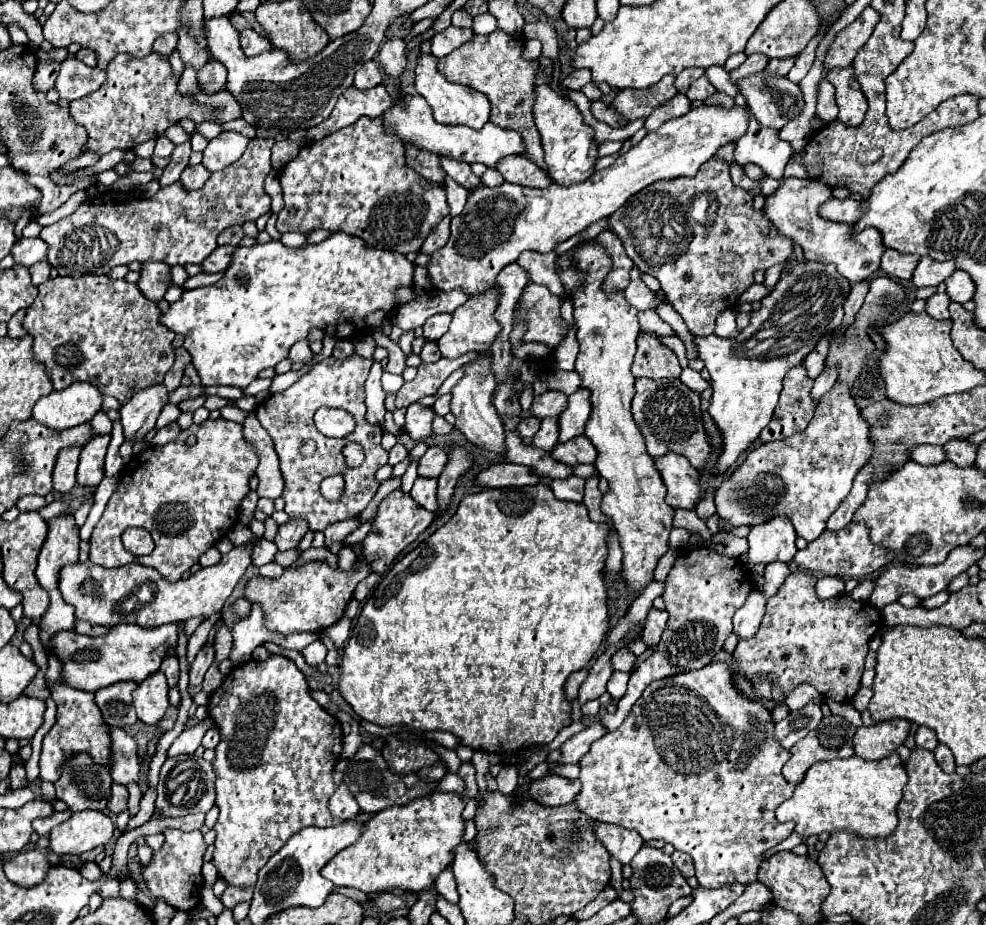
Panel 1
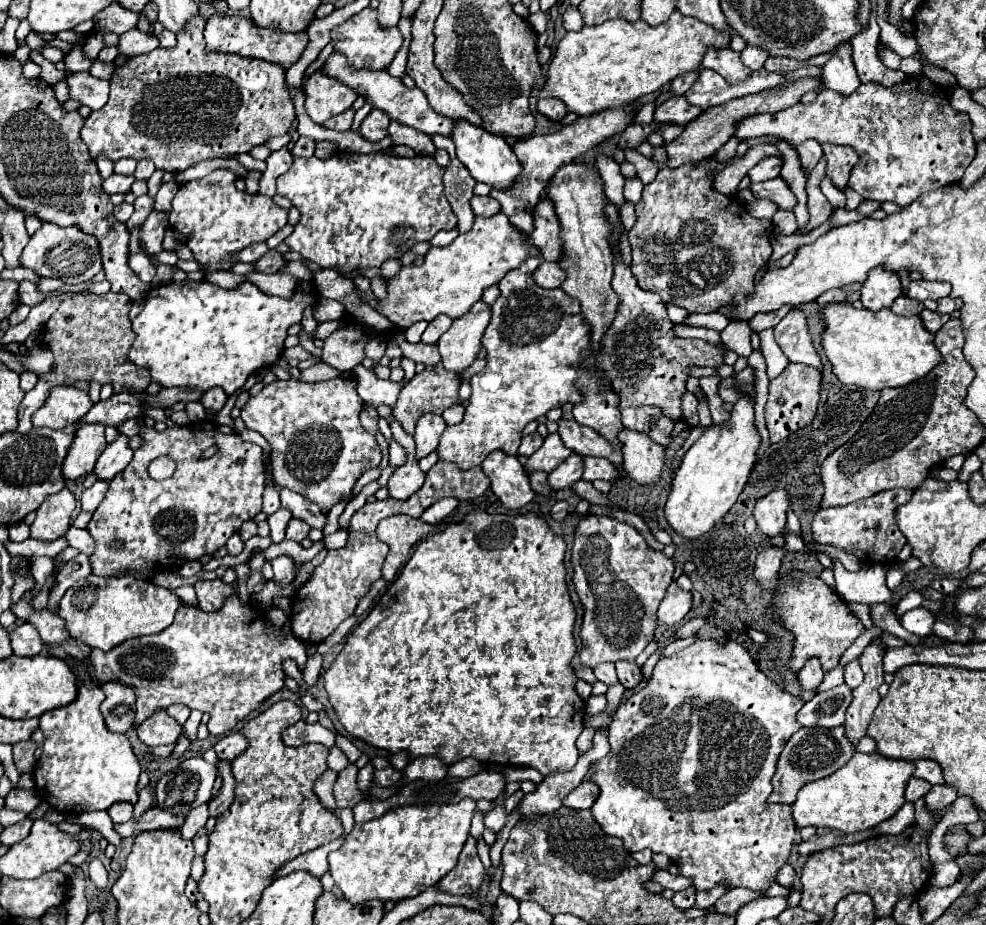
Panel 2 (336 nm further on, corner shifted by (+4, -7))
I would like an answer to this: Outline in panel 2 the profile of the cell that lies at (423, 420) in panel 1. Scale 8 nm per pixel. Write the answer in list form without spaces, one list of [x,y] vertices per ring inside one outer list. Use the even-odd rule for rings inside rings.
[[[424,414],[418,424],[416,424],[416,434],[414,434],[414,442],[416,442],[416,458],[424,458],[430,452],[434,452],[438,448],[438,440],[442,436],[446,428],[446,422],[442,416],[436,414]]]

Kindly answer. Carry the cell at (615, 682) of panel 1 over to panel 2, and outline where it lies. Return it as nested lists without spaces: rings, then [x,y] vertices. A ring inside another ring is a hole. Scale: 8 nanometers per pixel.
[[[598,664],[598,666],[594,668],[594,674],[596,674],[596,678],[598,678],[600,682],[604,682],[606,686],[612,686],[612,684],[618,682],[616,672],[614,672],[614,664]]]

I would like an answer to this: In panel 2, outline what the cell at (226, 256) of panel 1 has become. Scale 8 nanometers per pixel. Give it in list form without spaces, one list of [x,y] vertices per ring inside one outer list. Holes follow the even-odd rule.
[[[270,250],[266,256],[262,256],[258,262],[256,262],[256,268],[258,268],[258,272],[278,272],[280,268],[284,268],[286,266],[286,260],[284,260],[284,256],[280,254],[280,252],[276,252],[276,250]]]

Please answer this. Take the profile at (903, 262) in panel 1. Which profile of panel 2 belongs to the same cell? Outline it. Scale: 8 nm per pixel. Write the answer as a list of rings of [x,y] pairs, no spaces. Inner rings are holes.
[[[898,296],[892,306],[890,306],[896,314],[920,314],[924,304],[922,302],[916,302],[916,300],[910,300],[906,296]]]

